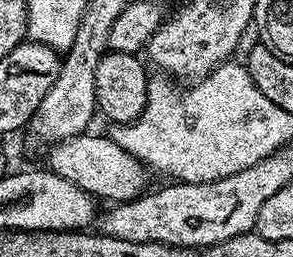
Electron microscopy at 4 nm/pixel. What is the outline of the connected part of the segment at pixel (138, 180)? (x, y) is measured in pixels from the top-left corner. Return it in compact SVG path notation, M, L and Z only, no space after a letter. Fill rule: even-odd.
M86 132L56 143L49 154L48 169L53 170L63 180L71 180L79 188L93 195L94 199L110 198L110 203L134 202L146 193L150 185L150 171L131 152L119 148L112 137ZM146 185L146 186L145 186Z

